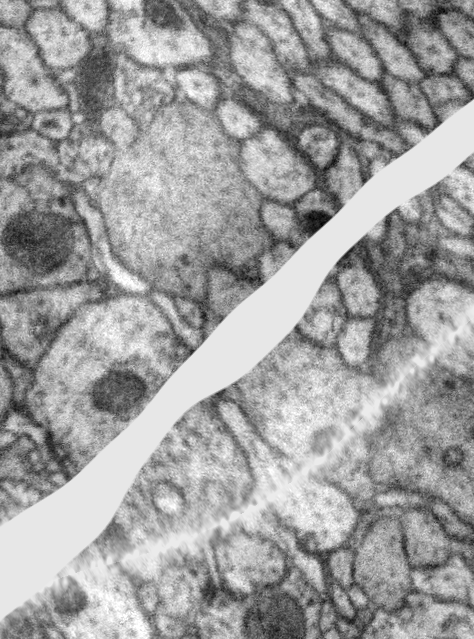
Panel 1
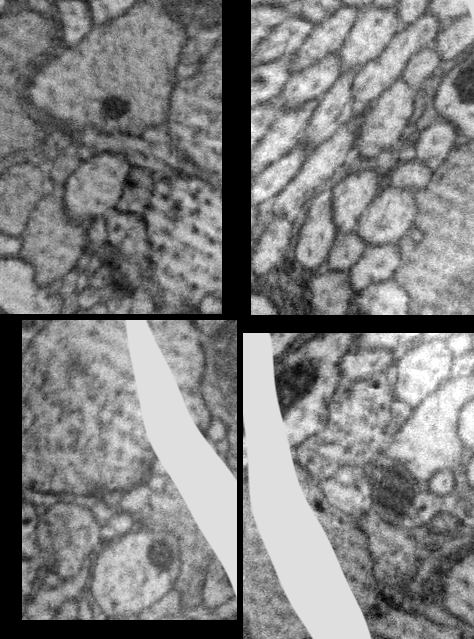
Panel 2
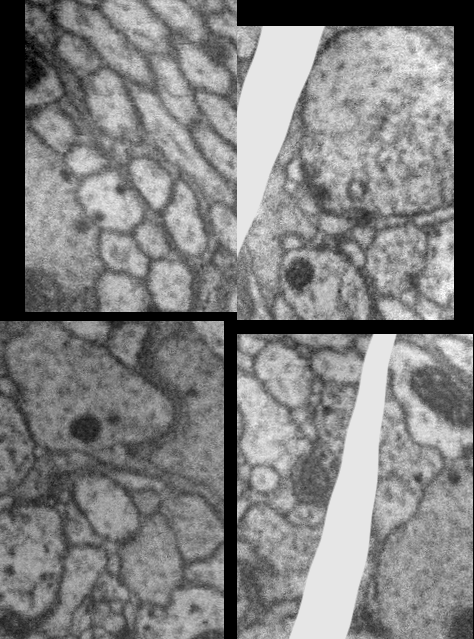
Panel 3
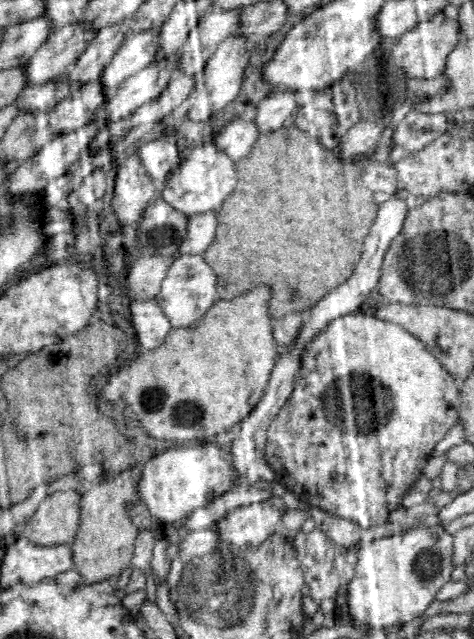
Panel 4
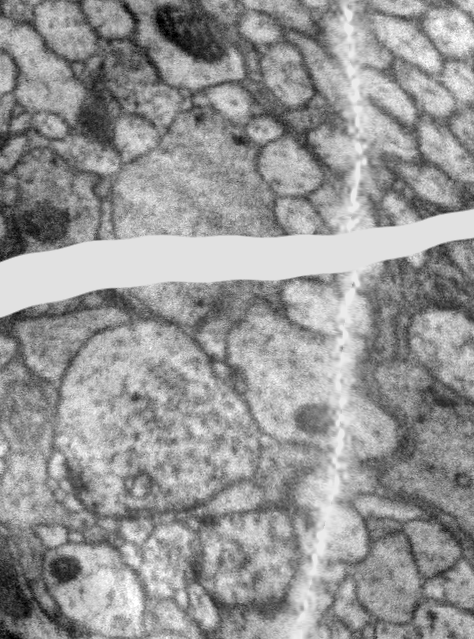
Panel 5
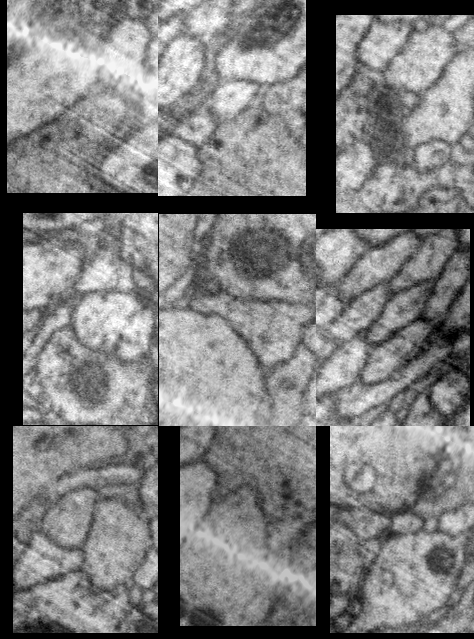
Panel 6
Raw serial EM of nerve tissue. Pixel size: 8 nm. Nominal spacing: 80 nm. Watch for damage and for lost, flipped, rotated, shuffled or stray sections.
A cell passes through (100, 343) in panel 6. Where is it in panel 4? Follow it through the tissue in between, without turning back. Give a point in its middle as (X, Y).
(253, 524)

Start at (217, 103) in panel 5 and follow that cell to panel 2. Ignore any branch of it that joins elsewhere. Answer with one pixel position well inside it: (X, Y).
(435, 143)

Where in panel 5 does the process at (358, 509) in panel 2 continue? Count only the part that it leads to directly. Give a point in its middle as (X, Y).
(133, 135)

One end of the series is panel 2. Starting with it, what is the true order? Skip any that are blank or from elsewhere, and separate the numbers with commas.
2, 3, 5, 6, 1, 4

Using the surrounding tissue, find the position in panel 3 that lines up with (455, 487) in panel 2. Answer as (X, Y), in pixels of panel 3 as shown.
(252, 488)

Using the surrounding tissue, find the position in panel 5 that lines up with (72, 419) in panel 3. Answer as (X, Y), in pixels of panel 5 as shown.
(304, 411)

